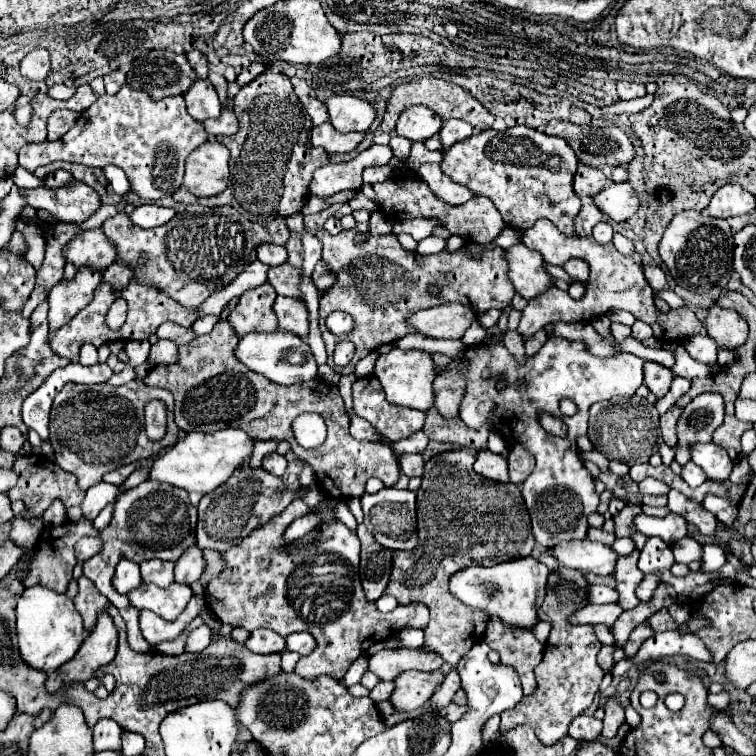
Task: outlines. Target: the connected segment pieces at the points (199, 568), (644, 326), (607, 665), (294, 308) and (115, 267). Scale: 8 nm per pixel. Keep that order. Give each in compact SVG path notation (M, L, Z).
M192 545L188 551L184 551L184 555L176 561L176 583L184 583L184 585L192 585L194 581L200 579L204 571L204 559L202 559L202 551Z
M636 321L636 323L632 325L632 335L634 335L638 341L644 341L644 339L652 337L654 331L652 331L652 327L650 327L648 323L644 323L644 321Z
M604 645L604 647L598 652L597 663L602 669L604 669L605 673L608 673L608 671L612 669L612 665L614 665L612 653L614 653L614 647L608 647L608 645Z
M276 297L274 301L274 313L278 317L278 325L284 331L290 331L294 335L308 335L308 311L304 301L288 299L288 297Z
M114 261L106 271L104 271L104 279L106 283L112 283L112 287L116 287L116 291L120 291L120 287L124 287L126 283L130 283L134 277L132 267L128 267L126 263Z

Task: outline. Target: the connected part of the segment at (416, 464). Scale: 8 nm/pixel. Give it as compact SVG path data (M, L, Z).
M404 453L400 459L400 471L408 477L422 477L424 473L424 457L420 453L416 455L408 455Z

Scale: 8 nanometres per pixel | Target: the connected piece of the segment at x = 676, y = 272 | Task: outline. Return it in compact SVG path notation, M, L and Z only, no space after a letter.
M682 211L680 215L676 215L672 219L672 223L666 227L664 231L664 237L660 241L660 257L662 261L666 263L668 271L672 273L672 277L676 279L678 285L686 287L686 289L700 289L704 287L704 293L710 291L712 287L726 287L734 267L732 267L732 229L728 225L726 219L716 219L716 217L710 217L706 213L700 213L700 211Z

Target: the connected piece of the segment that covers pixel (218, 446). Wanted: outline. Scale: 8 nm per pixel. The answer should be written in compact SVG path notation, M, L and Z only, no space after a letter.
M224 429L216 433L188 433L186 439L180 439L174 447L160 453L154 459L150 479L160 483L172 483L188 493L212 493L216 487L226 483L230 475L244 467L244 461L252 457L254 439L242 429Z

